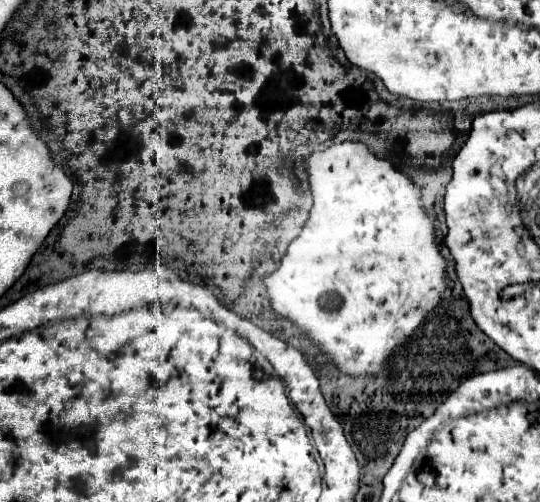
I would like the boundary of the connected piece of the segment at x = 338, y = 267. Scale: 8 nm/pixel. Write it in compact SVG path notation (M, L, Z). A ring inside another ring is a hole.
M343 142L343 144L333 144L327 150L315 152L309 156L307 160L307 172L309 172L309 182L311 182L311 194L313 194L313 208L309 214L309 220L303 226L303 232L289 244L287 254L283 256L281 266L269 274L265 278L265 286L267 286L267 294L271 298L271 306L275 312L287 316L289 320L293 320L299 328L303 328L309 338L313 338L313 342L321 348L321 352L337 364L337 368L349 376L361 376L361 374L377 374L385 368L387 356L393 352L395 346L403 344L411 332L423 322L423 318L427 316L427 312L431 308L435 308L439 304L441 292L445 290L445 268L447 268L447 258L441 256L435 240L435 232L433 232L433 224L427 218L427 214L421 208L419 202L419 188L413 186L413 182L397 172L393 168L393 164L389 160L381 160L377 158L367 146L363 144L355 144L355 142Z

